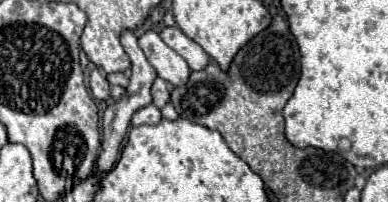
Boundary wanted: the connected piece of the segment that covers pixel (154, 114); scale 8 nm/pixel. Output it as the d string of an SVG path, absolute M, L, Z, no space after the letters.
M147 105L141 107L139 111L133 113L131 117L131 127L139 127L139 125L155 125L161 121L161 111L155 105Z

